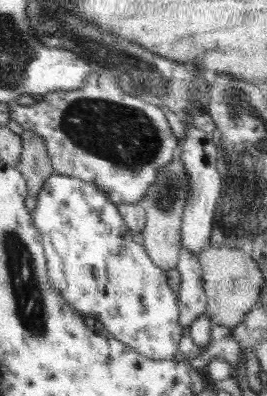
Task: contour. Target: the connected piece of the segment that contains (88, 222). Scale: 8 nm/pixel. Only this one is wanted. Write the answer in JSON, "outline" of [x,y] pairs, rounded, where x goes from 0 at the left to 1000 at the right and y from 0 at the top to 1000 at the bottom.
{"outline":[[[213,437],[172,455],[135,497],[120,558],[154,596],[176,702],[191,707],[191,727],[213,732],[251,763],[243,773],[311,801],[348,798],[412,838],[416,854],[464,864],[539,902],[569,909],[652,904],[689,826],[667,811],[667,747],[625,715],[622,687],[573,667],[536,621],[498,609],[498,593],[476,578],[438,518],[352,462]]]}

